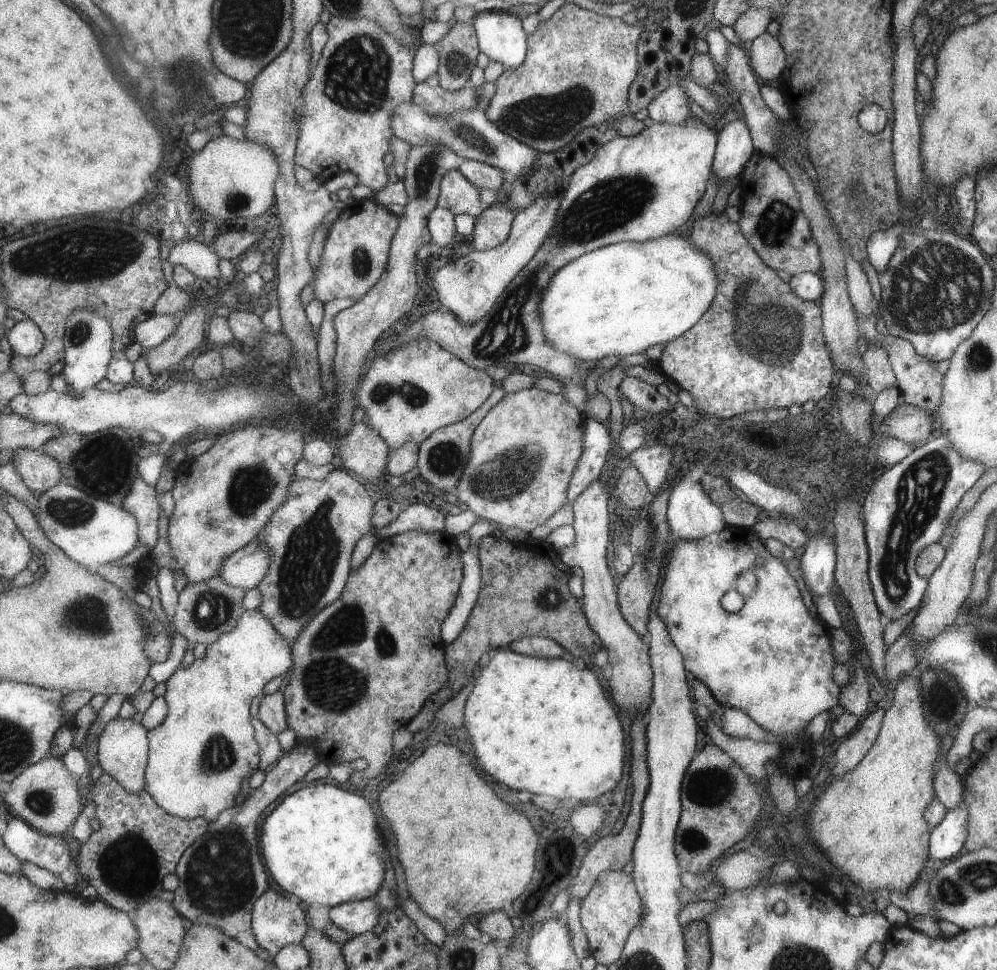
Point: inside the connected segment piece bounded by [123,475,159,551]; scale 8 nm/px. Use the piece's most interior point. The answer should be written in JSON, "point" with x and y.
{"point":[142,501]}

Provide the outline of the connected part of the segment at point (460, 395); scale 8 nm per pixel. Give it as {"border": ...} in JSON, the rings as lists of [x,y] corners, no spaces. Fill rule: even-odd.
{"border":[[[418,338],[386,355],[369,360],[366,373],[362,374],[358,386],[354,389],[354,396],[356,406],[364,410],[365,423],[387,442],[391,450],[407,441],[413,441],[419,446],[421,441],[425,441],[438,428],[469,417],[474,410],[483,406],[493,390],[493,379],[484,369],[467,366],[462,359],[443,350],[443,347],[431,339]]]}

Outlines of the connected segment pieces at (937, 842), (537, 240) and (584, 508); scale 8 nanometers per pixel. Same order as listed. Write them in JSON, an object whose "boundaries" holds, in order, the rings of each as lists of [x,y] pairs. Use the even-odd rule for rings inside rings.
{"boundaries":[[[[960,802],[946,811],[942,821],[931,831],[930,857],[933,860],[953,858],[965,845],[967,836],[966,806]]],[[[567,182],[561,188],[561,192],[541,193],[531,201],[531,204],[515,213],[510,234],[505,241],[499,243],[499,246],[482,251],[473,250],[463,257],[443,264],[433,272],[429,284],[435,290],[440,308],[453,313],[458,322],[464,325],[469,326],[477,322],[494,305],[495,300],[505,290],[505,286],[511,282],[511,279],[545,244],[551,234],[556,211],[565,188],[567,188]]],[[[598,477],[597,481],[593,481],[571,500],[574,541],[572,545],[558,548],[558,551],[560,559],[569,568],[579,567],[582,570],[583,596],[580,601],[589,628],[598,635],[607,653],[607,681],[612,701],[621,711],[631,707],[634,712],[643,713],[651,702],[653,667],[650,665],[648,642],[641,639],[623,618],[622,611],[617,608],[618,598],[615,596],[618,594],[615,594],[615,584],[605,564],[607,498]]]]}

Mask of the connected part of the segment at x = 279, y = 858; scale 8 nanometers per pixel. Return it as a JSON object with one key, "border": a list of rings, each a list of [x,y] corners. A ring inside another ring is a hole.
{"border":[[[313,784],[285,796],[260,826],[259,842],[264,865],[277,886],[305,904],[317,902],[327,906],[328,919],[333,926],[351,937],[370,931],[378,923],[381,910],[373,892],[379,888],[383,878],[383,858],[388,858],[379,844],[375,817],[361,796],[335,786]]]}

